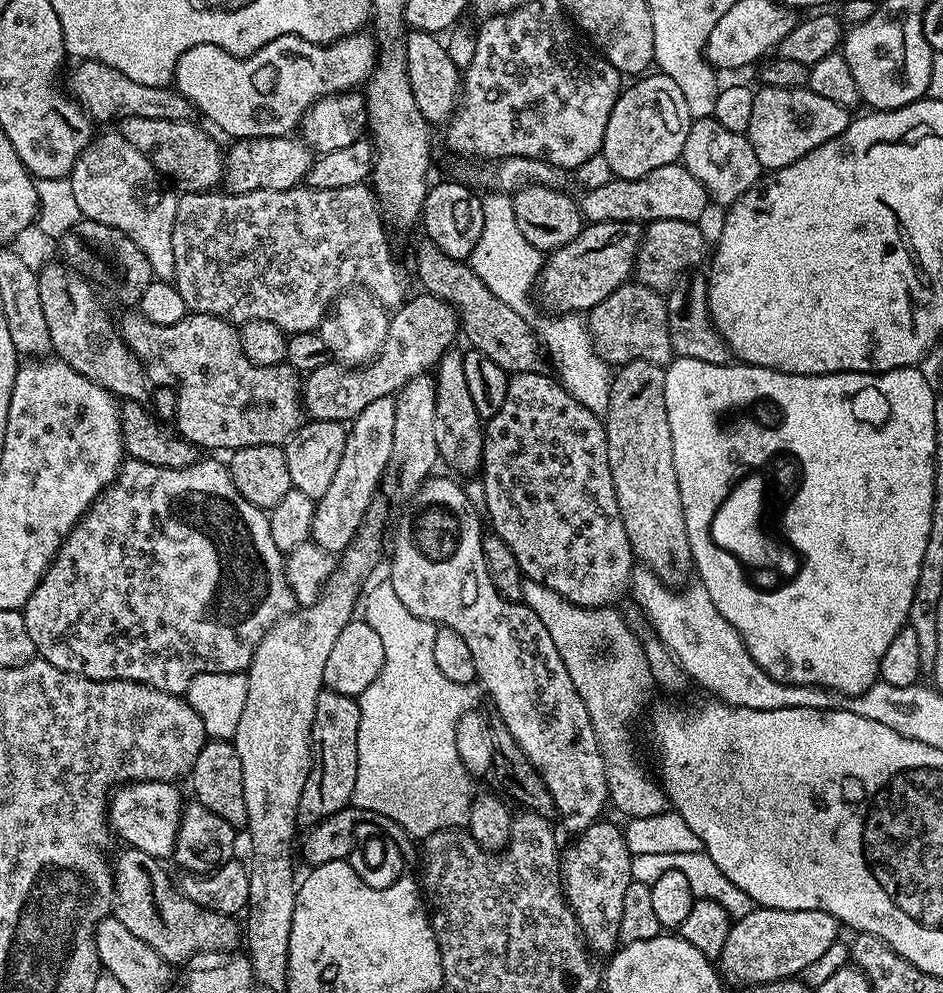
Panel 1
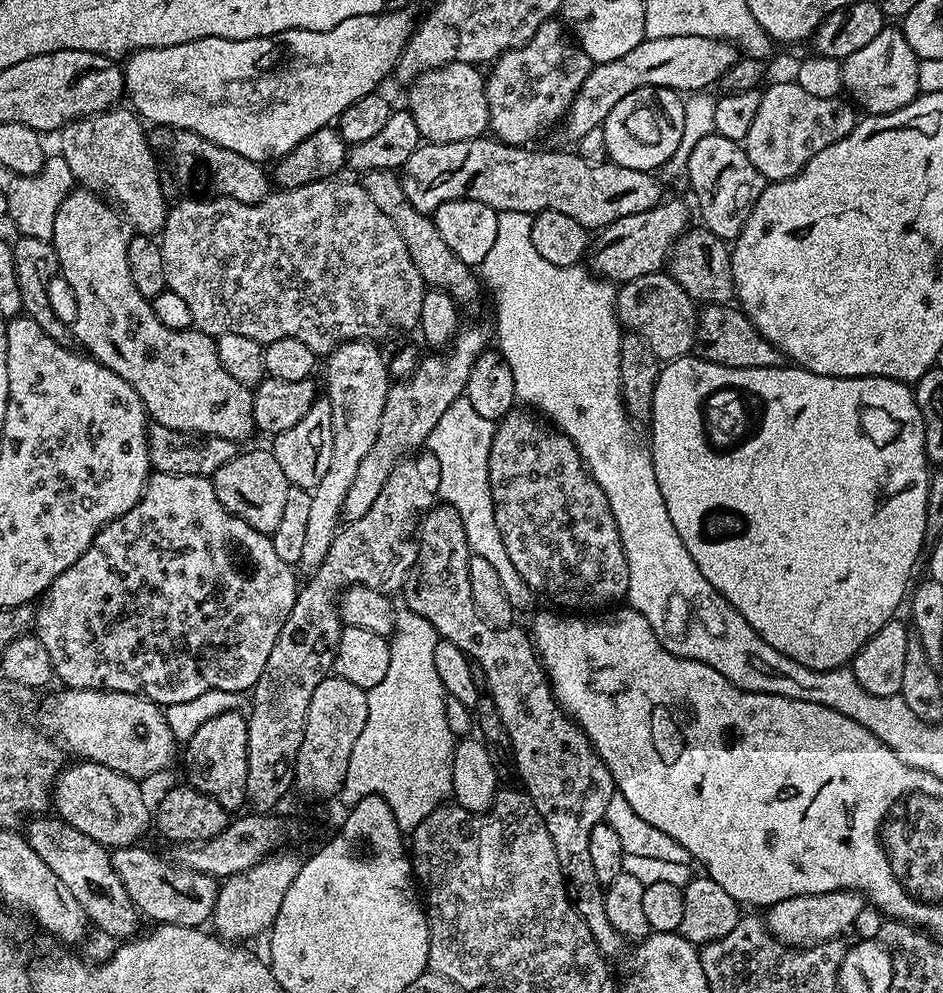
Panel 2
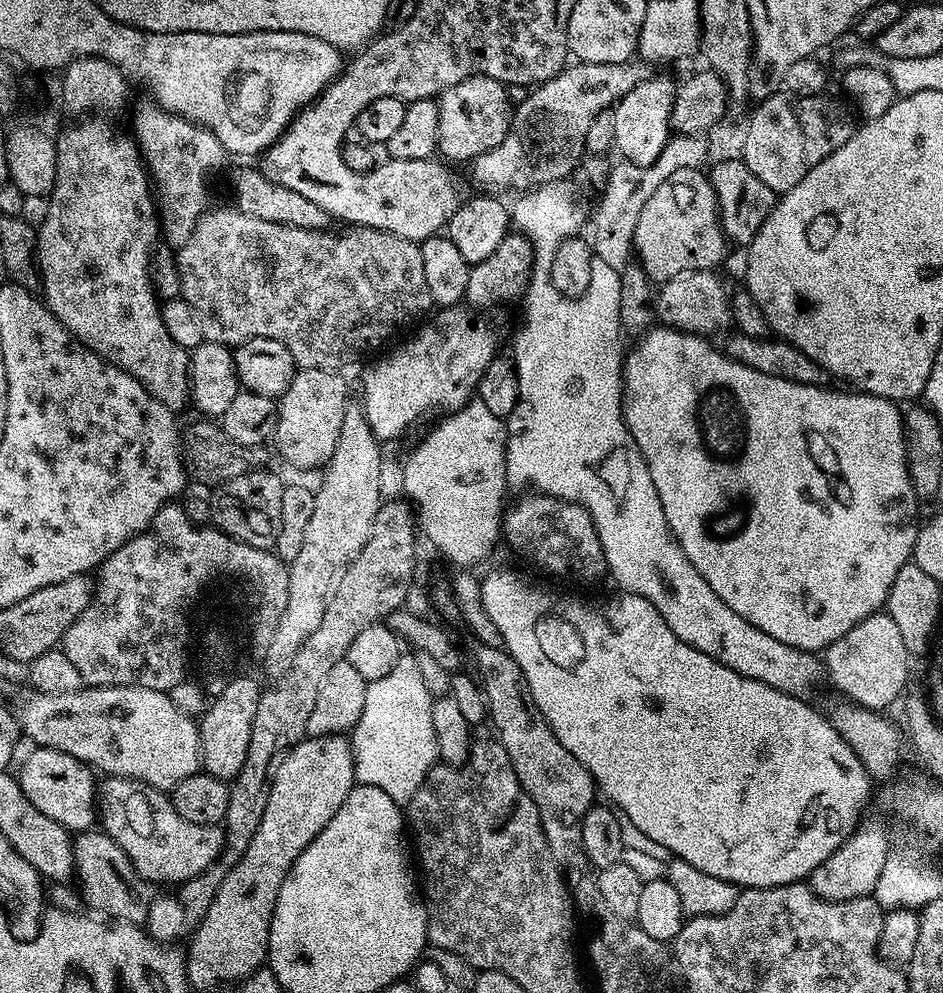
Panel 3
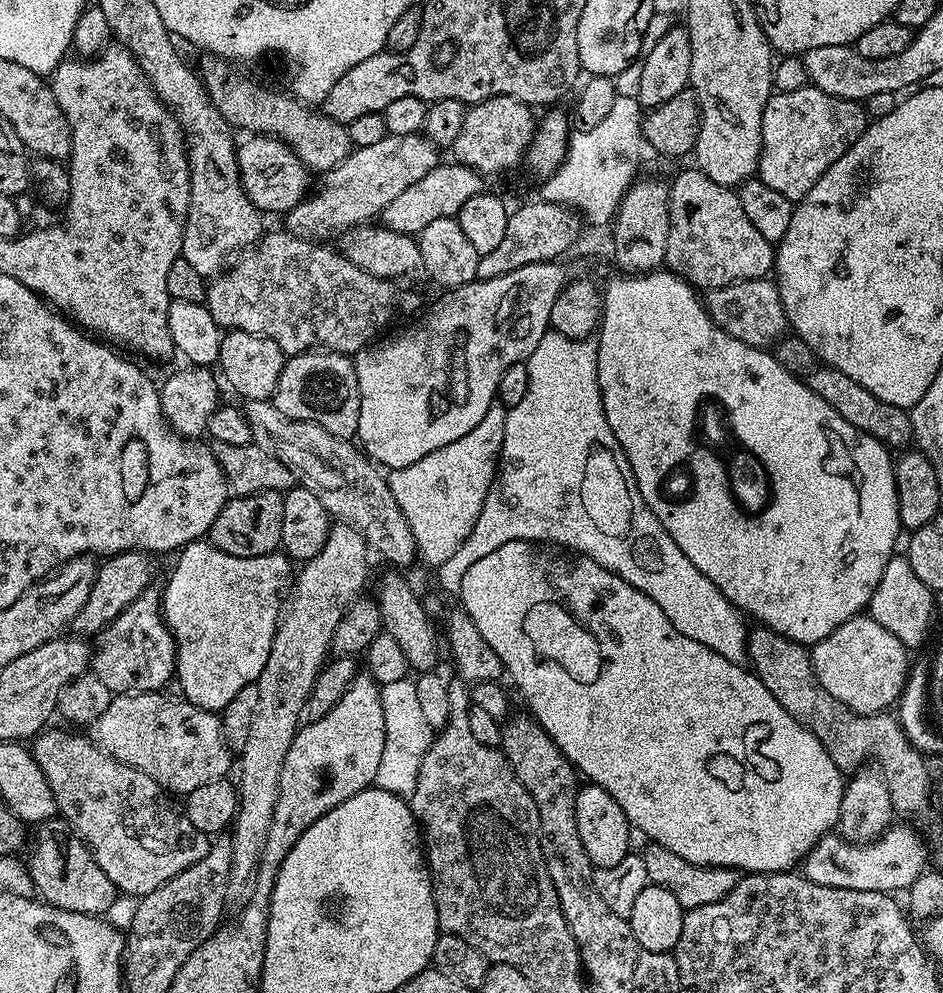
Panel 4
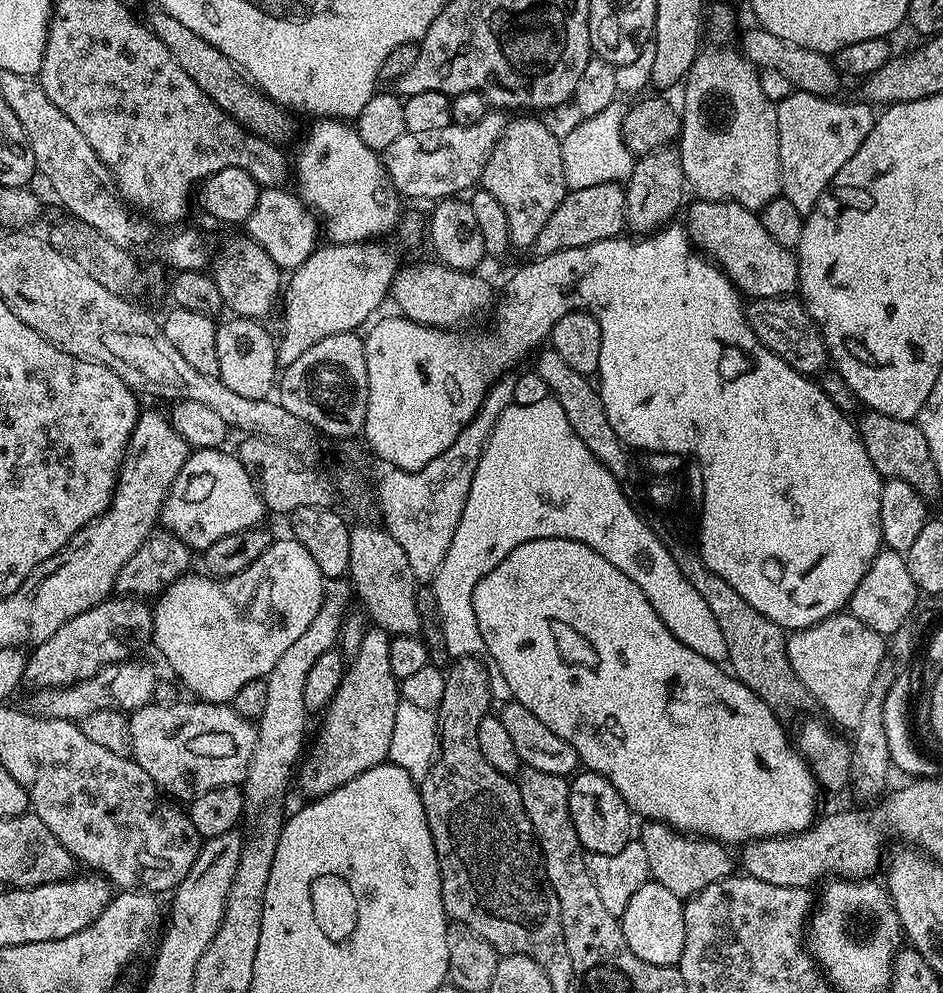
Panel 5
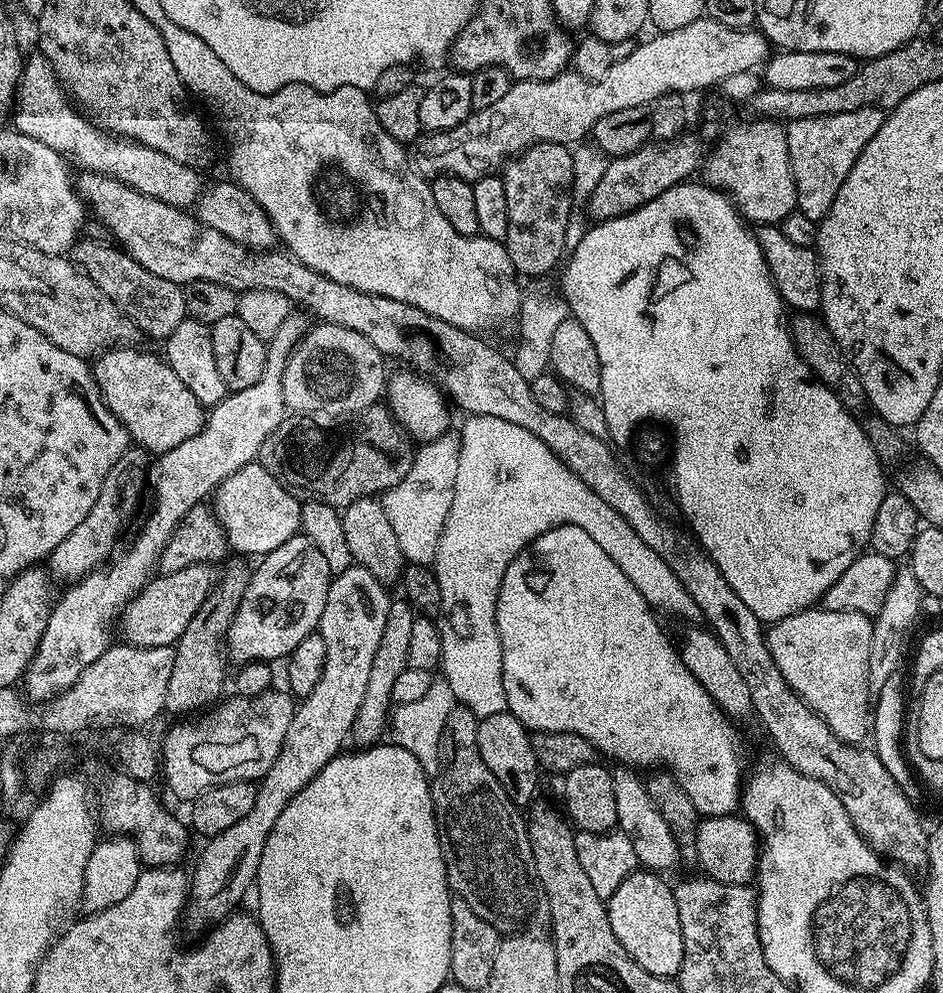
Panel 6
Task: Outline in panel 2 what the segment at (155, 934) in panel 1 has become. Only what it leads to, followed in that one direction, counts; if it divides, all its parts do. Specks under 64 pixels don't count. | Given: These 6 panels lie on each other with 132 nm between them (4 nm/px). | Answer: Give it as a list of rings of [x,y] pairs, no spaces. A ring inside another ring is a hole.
[[[52,814],[37,815],[27,824],[26,837],[30,846],[50,866],[50,870],[62,878],[63,885],[82,904],[89,921],[97,929],[117,938],[132,938],[141,931],[141,912],[130,898],[122,878],[118,878],[109,849]]]

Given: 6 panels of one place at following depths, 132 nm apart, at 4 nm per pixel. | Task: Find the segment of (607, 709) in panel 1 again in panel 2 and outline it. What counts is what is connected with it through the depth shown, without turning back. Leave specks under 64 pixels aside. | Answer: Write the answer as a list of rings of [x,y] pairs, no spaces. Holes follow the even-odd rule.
[[[462,395],[442,414],[438,426],[430,434],[426,448],[440,463],[439,495],[443,503],[449,504],[462,518],[462,526],[466,530],[468,547],[471,555],[486,558],[494,570],[498,570],[498,578],[506,591],[507,601],[514,610],[528,607],[534,593],[527,582],[518,574],[510,554],[506,554],[506,545],[502,543],[502,534],[498,534],[498,522],[494,518],[494,502],[490,494],[490,446],[494,442],[496,424],[490,418],[482,418],[482,414],[474,411],[468,397]]]

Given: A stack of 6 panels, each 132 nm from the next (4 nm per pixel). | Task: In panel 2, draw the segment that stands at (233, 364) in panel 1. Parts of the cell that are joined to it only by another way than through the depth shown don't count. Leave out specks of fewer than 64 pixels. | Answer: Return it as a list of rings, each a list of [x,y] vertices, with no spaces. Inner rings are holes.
[[[83,186],[73,187],[62,204],[58,206],[50,243],[60,263],[58,269],[59,275],[61,277],[64,275],[64,280],[68,283],[68,288],[72,291],[73,298],[76,299],[76,317],[70,320],[71,335],[74,337],[74,340],[76,336],[77,342],[81,344],[79,347],[85,353],[90,354],[93,360],[97,360],[99,364],[106,366],[110,370],[114,370],[114,374],[118,374],[118,378],[126,378],[126,382],[130,382],[130,386],[134,386],[138,398],[142,398],[144,409],[148,411],[149,417],[155,423],[166,426],[170,430],[191,432],[197,436],[217,436],[218,438],[243,442],[248,435],[253,435],[256,432],[256,423],[252,417],[253,389],[249,385],[238,382],[238,378],[234,378],[234,374],[230,374],[230,370],[226,370],[226,366],[222,366],[222,362],[216,353],[216,341],[213,337],[208,336],[204,332],[196,331],[195,327],[174,330],[170,326],[162,326],[162,322],[158,322],[158,314],[154,314],[151,299],[143,296],[138,290],[138,286],[134,286],[134,278],[130,274],[128,244],[132,241],[133,235],[133,229],[130,227],[127,219],[101,193],[93,192],[90,188]]]

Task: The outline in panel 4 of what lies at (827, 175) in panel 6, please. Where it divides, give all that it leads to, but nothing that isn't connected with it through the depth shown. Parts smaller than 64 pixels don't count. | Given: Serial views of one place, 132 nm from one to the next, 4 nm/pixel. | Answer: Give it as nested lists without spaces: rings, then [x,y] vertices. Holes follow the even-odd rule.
[[[816,87],[773,91],[762,114],[758,178],[786,199],[803,201],[811,193],[814,182],[828,172],[828,167],[836,164],[838,158],[842,158],[846,150],[860,140],[869,123],[870,117],[863,103],[831,97]]]

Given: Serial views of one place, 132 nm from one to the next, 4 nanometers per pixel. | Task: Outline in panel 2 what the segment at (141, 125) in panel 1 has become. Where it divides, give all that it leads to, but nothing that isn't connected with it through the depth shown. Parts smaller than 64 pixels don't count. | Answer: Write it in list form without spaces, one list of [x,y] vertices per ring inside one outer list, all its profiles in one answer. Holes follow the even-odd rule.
[[[165,126],[151,129],[150,143],[153,149],[172,148],[172,156],[176,159],[176,172],[184,184],[192,184],[196,180],[196,171],[200,168],[200,180],[209,188],[213,197],[229,196],[247,204],[257,204],[265,200],[270,191],[270,176],[263,172],[261,165],[250,158],[242,158],[242,154],[234,154],[234,150],[226,150],[226,146],[218,146],[211,140],[202,138],[197,132],[179,133],[180,141],[176,144],[177,133]]]

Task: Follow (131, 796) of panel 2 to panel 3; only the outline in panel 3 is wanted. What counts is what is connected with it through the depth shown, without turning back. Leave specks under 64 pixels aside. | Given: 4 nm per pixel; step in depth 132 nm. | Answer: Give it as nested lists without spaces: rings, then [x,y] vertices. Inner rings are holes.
[[[33,747],[31,751],[18,771],[20,788],[26,798],[70,834],[89,831],[98,820],[98,780],[93,769],[70,754],[62,754],[62,750]]]

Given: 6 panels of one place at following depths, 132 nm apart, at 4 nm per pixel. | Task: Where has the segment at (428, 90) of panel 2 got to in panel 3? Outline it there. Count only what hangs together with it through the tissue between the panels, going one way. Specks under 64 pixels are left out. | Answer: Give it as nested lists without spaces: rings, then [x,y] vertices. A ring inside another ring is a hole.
[[[471,76],[457,84],[449,84],[438,96],[438,142],[436,147],[445,161],[471,162],[476,157],[494,150],[510,130],[514,111],[513,101],[508,101],[509,89],[489,76]]]

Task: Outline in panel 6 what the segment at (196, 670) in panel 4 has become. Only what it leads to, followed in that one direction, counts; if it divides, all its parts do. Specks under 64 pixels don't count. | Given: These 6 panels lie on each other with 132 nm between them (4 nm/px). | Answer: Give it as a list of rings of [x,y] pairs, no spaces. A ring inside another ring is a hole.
[[[303,534],[290,538],[290,542],[282,542],[278,550],[257,564],[260,565],[248,577],[246,594],[234,614],[234,622],[230,622],[226,641],[227,651],[237,665],[251,660],[283,661],[302,638],[317,631],[322,610],[326,610],[328,585],[334,575],[318,546]]]

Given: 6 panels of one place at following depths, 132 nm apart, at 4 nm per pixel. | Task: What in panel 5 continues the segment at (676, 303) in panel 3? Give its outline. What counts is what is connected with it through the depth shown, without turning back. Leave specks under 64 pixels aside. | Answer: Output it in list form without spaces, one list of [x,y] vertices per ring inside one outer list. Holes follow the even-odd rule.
[[[797,297],[753,299],[747,305],[746,315],[758,342],[778,354],[796,372],[816,376],[827,367],[830,360],[827,341],[822,338],[819,325],[814,322],[811,311]]]

